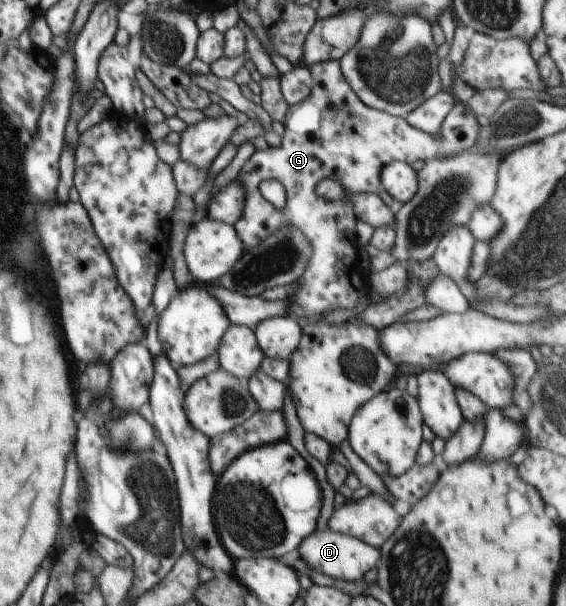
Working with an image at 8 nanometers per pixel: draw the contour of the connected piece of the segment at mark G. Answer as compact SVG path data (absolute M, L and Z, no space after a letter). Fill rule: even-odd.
M325 60L314 63L310 67L312 75L312 92L298 104L288 107L286 118L283 123L285 135L282 137L280 147L257 150L245 162L237 177L238 182L244 187L246 195L244 214L234 225L241 241L245 247L259 245L268 235L278 231L279 227L295 226L313 243L314 253L309 259L306 270L297 281L300 286L298 291L287 299L292 301L289 315L295 317L301 327L305 324L318 324L323 320L323 313L327 313L338 307L352 308L359 303L359 300L369 295L370 286L366 282L363 270L359 265L359 244L357 243L354 214L354 203L352 197L361 193L376 193L380 188L381 170L388 163L398 161L413 165L415 161L427 161L439 156L454 156L469 149L475 144L479 128L476 115L470 108L461 101L457 101L449 115L445 117L441 124L439 133L434 136L427 132L411 127L406 118L394 116L387 112L376 110L365 105L353 88L347 83L340 68L339 60ZM331 178L337 180L346 191L346 198L338 200L328 200L316 194L316 187L324 179ZM264 179L277 179L283 184L286 191L286 207L276 209L273 204L263 198L259 192L259 183Z

